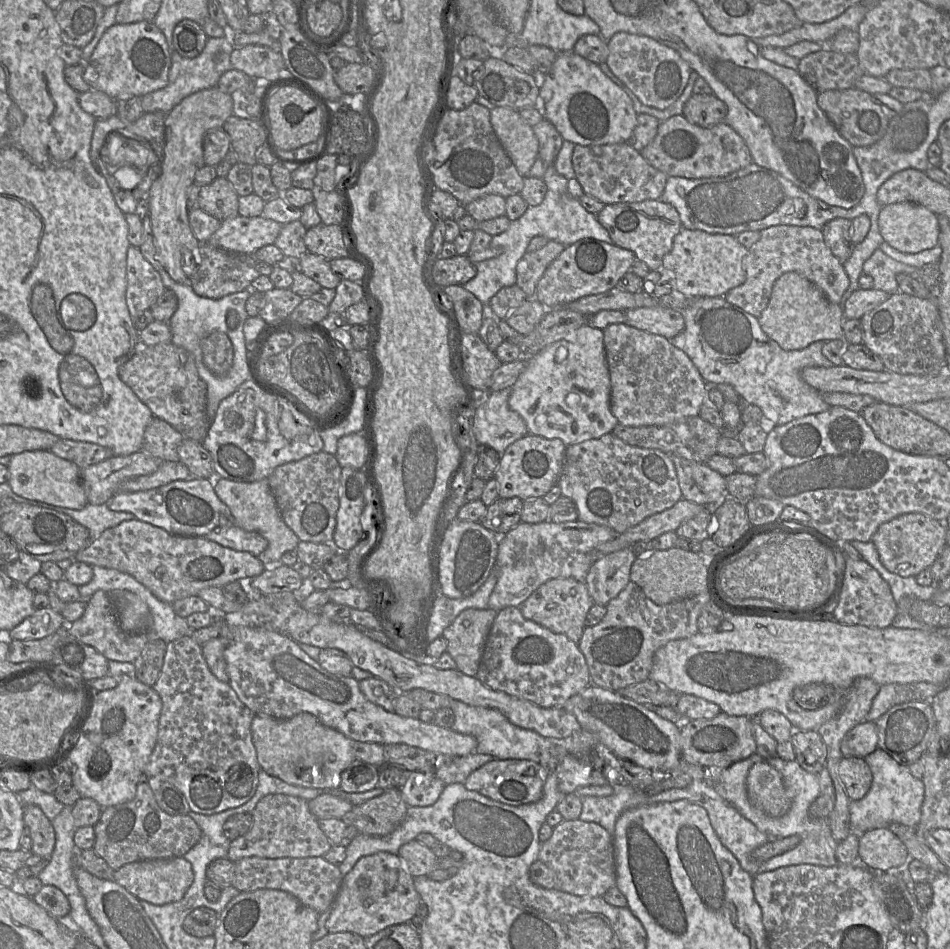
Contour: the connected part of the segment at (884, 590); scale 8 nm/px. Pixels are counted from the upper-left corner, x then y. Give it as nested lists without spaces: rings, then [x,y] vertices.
[[[845,553],[843,586],[832,617],[841,624],[886,628],[892,626],[897,605],[888,583],[863,559],[855,560]]]

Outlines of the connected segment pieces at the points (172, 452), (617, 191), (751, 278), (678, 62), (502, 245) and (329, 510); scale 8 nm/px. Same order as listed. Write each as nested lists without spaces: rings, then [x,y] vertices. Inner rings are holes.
[[[154,417],[144,431],[142,450],[159,462],[179,461],[178,446],[184,435],[166,421]]]
[[[628,143],[586,146],[575,144],[572,166],[584,193],[605,205],[658,200],[668,178]]]
[[[776,225],[761,230],[759,240],[747,249],[744,270],[744,283],[732,288],[722,297],[756,318],[767,307],[775,281],[786,272],[801,274],[835,304],[842,302],[850,284],[843,262],[826,245],[822,231],[810,226]]]
[[[617,32],[614,34],[607,41],[607,46],[609,53],[605,64],[638,97],[642,104],[657,109],[666,109],[683,93],[692,69],[676,50],[648,36],[627,32]]]
[[[554,165],[546,168],[542,180],[547,186],[543,202],[537,206],[529,206],[517,220],[511,221],[509,228],[498,235],[492,236],[490,247],[501,249],[497,257],[475,264],[476,275],[463,287],[471,292],[482,304],[488,305],[489,300],[503,287],[516,285],[516,266],[527,251],[530,240],[535,236],[544,236],[549,241],[569,246],[581,239],[594,238],[613,244],[608,231],[598,222],[596,215],[588,212],[579,199],[572,197],[567,190],[568,180],[559,174]]]
[[[320,451],[278,466],[267,478],[283,521],[300,541],[332,543],[339,508],[341,470],[335,455]]]

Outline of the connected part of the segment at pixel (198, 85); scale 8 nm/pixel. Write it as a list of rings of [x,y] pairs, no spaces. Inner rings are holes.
[[[209,37],[203,51],[195,58],[186,58],[178,52],[171,53],[171,68],[168,84],[157,91],[141,97],[142,108],[145,113],[161,111],[168,113],[184,98],[204,89],[216,87],[220,77],[228,70],[233,69],[230,56],[235,48],[226,38]]]

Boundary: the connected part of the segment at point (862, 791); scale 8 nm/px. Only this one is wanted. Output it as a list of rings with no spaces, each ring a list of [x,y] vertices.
[[[843,757],[838,777],[851,801],[862,799],[872,784],[871,769],[862,757]]]

